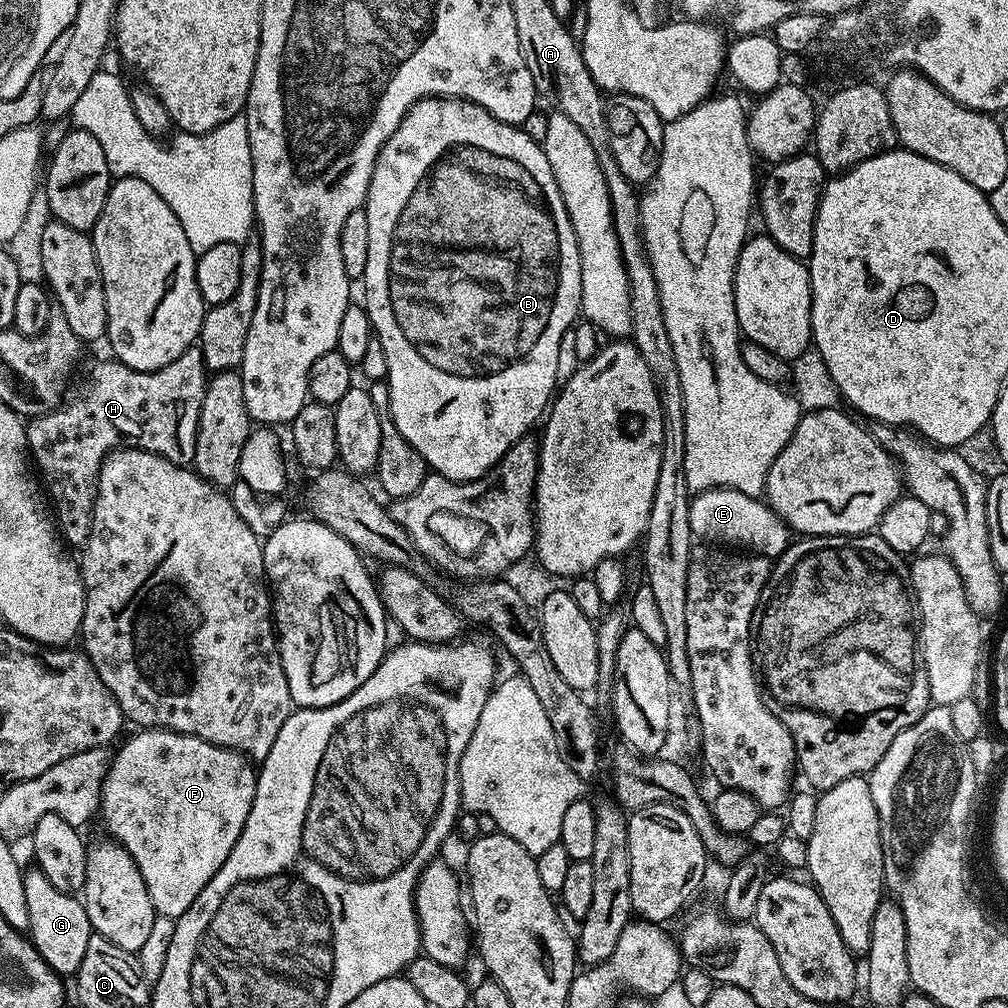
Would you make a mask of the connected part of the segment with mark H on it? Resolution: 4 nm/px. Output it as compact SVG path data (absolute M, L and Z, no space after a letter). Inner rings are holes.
M198 346L185 350L178 358L174 358L174 362L170 362L170 366L162 366L153 372L134 370L115 358L108 358L105 364L100 364L93 370L92 385L85 396L78 397L73 404L65 403L51 412L45 412L27 425L28 451L46 485L56 523L69 545L83 546L88 543L88 535L92 532L92 501L96 499L96 477L110 450L121 446L141 448L165 456L170 462L181 466L192 464L204 386L208 383L208 377L202 350Z

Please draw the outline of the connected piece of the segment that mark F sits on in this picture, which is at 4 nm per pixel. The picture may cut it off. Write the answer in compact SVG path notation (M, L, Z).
M140 730L137 733L137 736L130 737L120 749L118 747L115 749L112 766L104 780L102 817L104 816L105 824L112 831L111 839L123 846L134 858L134 862L146 882L150 902L156 908L157 913L175 918L181 916L186 910L190 910L194 898L198 898L198 894L202 894L202 890L210 882L210 878L214 878L214 874L218 874L218 870L222 870L222 862L226 862L226 858L230 858L230 850L234 850L234 842L238 842L238 838L246 826L250 806L254 802L258 772L253 761L241 752L236 752L233 748L223 748L217 744L211 744L197 736L187 736L181 732L167 730Z

